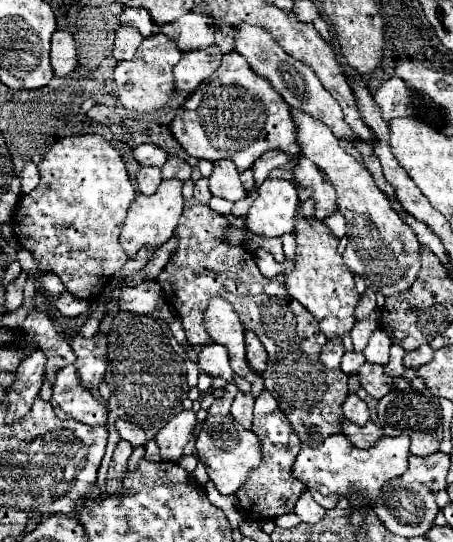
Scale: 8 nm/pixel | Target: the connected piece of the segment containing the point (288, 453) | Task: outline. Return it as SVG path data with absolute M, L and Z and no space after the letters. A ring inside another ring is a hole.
M266 389L256 397L252 431L262 441L264 461L258 469L252 471L252 477L246 481L246 487L242 487L242 491L238 491L236 497L240 499L240 509L244 511L244 515L250 515L254 519L276 519L284 513L294 511L296 499L306 489L292 475L292 467L294 467L294 461L302 449L302 443L300 443L300 437L294 433L286 413L278 407L278 401Z

